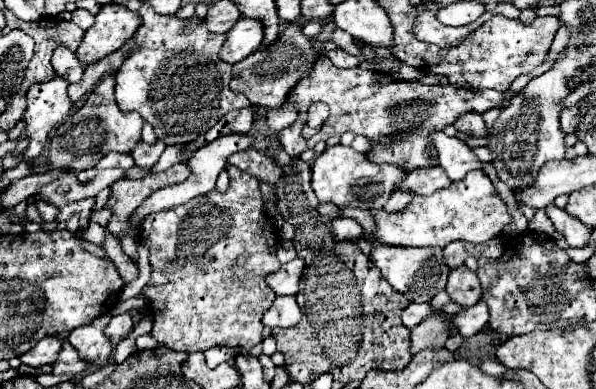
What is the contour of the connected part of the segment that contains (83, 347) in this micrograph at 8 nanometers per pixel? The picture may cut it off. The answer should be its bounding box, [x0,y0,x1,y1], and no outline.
[68,314,112,368]

